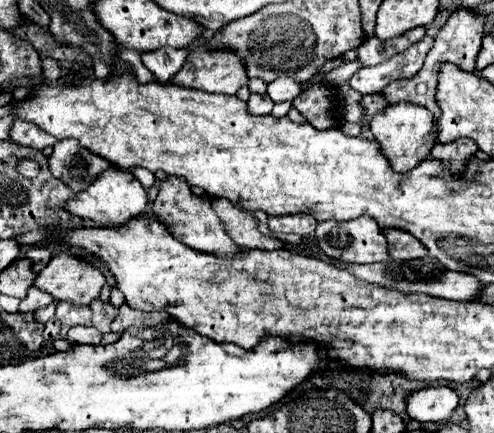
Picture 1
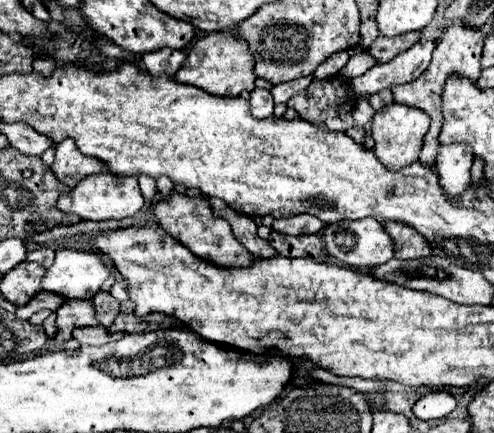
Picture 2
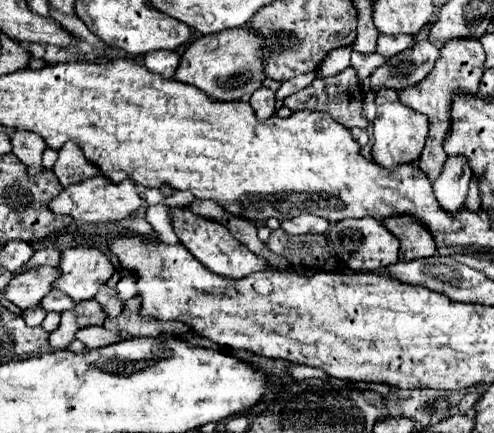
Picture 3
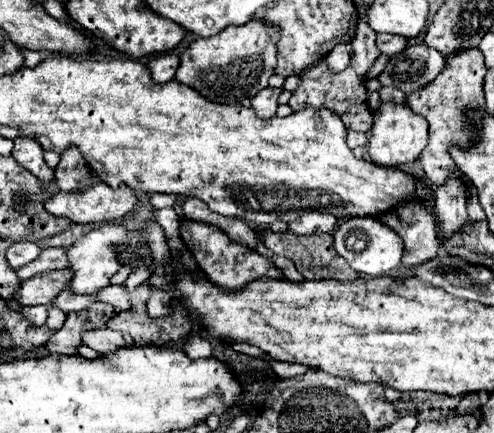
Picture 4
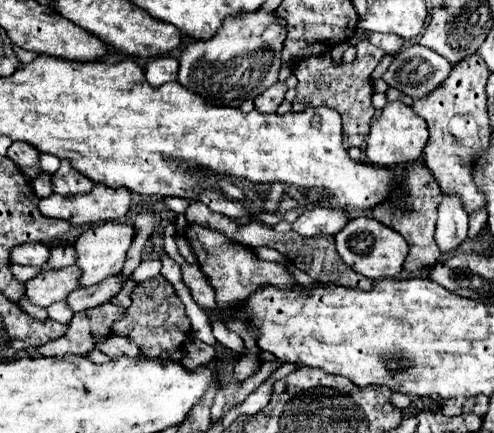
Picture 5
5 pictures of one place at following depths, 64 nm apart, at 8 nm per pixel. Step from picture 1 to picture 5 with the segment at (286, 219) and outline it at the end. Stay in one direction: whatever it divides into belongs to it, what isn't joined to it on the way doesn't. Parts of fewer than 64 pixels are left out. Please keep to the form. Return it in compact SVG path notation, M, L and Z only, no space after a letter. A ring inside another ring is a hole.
M314 208L298 216L298 220L292 224L292 230L296 230L300 236L336 236L350 220L352 216L344 208Z

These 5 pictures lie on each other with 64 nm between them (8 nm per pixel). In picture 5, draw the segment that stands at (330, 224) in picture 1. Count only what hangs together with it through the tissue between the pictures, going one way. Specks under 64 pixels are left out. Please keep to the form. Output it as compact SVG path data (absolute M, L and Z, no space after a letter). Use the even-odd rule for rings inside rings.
M368 216L354 218L344 232L336 236L336 248L340 258L358 274L370 278L370 280L382 280L382 278L396 278L402 272L402 264L408 256L408 242L388 228L386 224L380 224L378 220L372 220Z

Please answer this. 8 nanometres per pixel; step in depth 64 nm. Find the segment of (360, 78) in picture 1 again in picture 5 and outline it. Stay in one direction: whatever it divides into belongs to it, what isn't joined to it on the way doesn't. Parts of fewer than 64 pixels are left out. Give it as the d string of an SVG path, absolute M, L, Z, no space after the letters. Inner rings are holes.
M414 44L404 48L394 58L388 72L384 74L384 82L420 100L432 90L440 88L442 82L450 76L450 72L452 64L448 60L432 52L430 48Z

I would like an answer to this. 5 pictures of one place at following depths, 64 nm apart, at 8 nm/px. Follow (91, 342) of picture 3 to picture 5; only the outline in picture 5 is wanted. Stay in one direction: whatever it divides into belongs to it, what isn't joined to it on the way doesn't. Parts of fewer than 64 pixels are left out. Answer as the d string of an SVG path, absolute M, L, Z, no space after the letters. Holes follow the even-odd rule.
M112 334L108 340L100 342L98 344L98 350L102 350L104 354L108 354L110 358L120 358L120 356L126 356L126 358L140 358L140 348L136 342L128 340L126 336L116 336Z

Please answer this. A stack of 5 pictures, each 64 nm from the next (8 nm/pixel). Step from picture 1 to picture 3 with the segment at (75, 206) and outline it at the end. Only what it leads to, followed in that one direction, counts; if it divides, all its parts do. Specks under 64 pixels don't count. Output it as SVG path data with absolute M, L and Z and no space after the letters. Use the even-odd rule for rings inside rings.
M94 176L92 180L84 180L80 184L74 184L72 188L64 188L60 192L60 196L50 200L48 208L54 214L72 216L78 222L96 224L96 222L124 220L130 214L134 214L140 208L140 204L142 204L142 198L136 192L136 186L128 184L128 180L124 180L124 184L108 184L108 180L104 180L104 176Z

